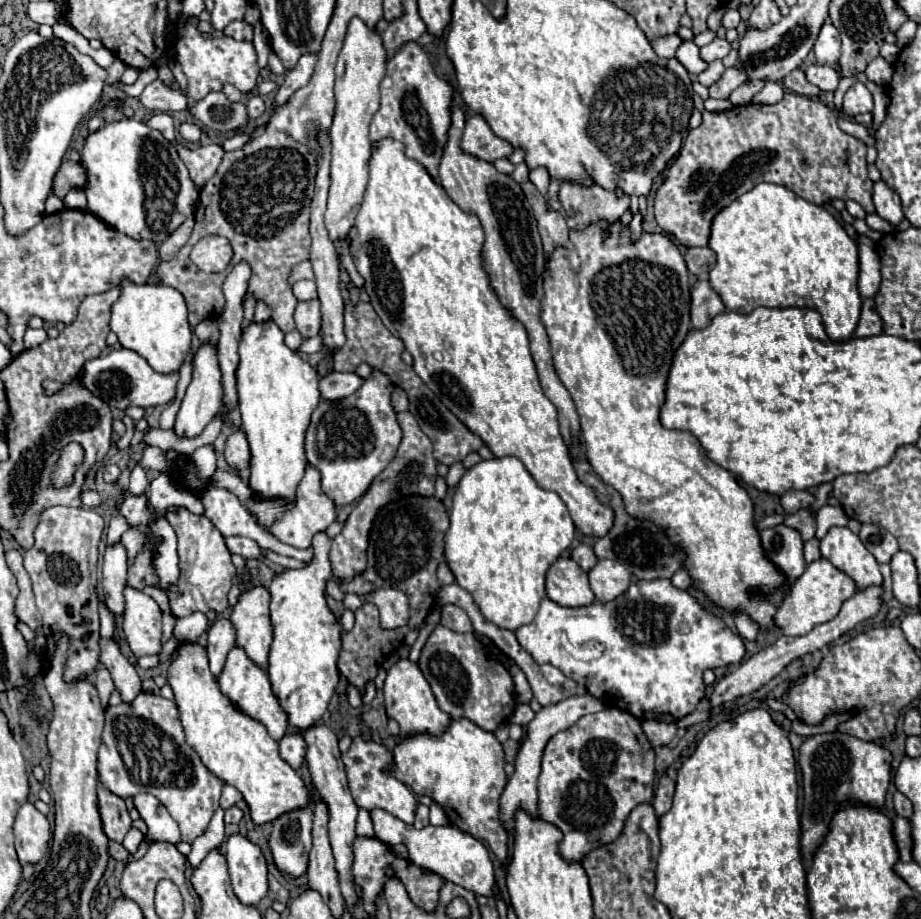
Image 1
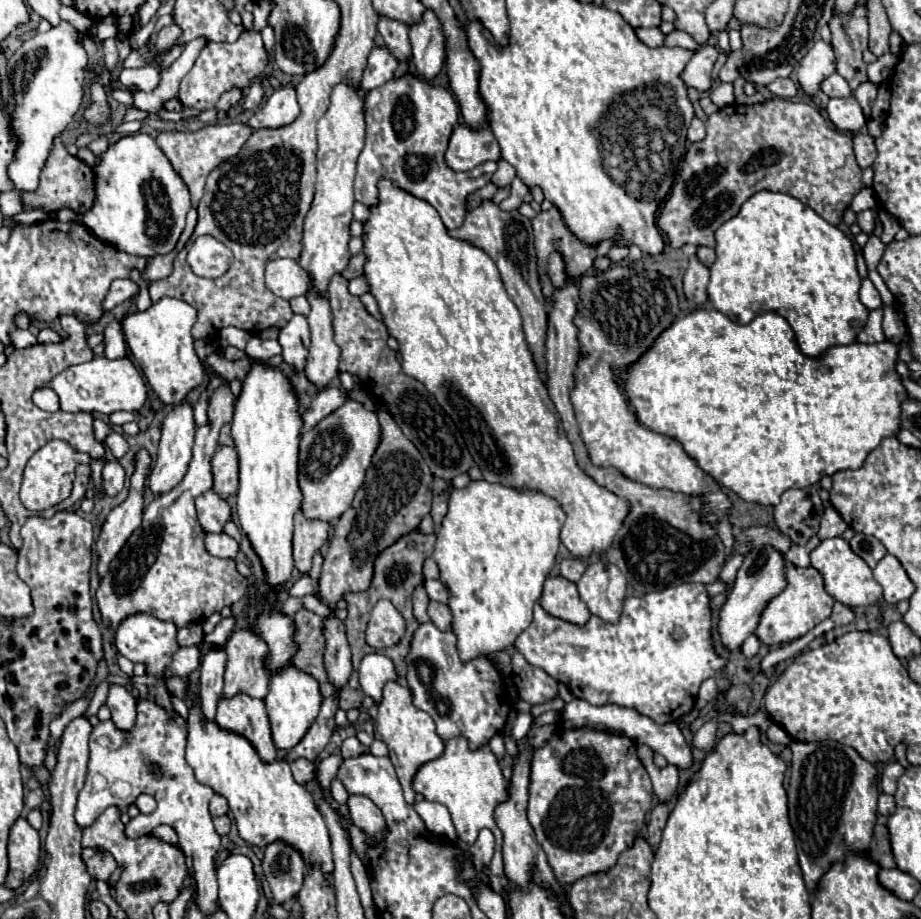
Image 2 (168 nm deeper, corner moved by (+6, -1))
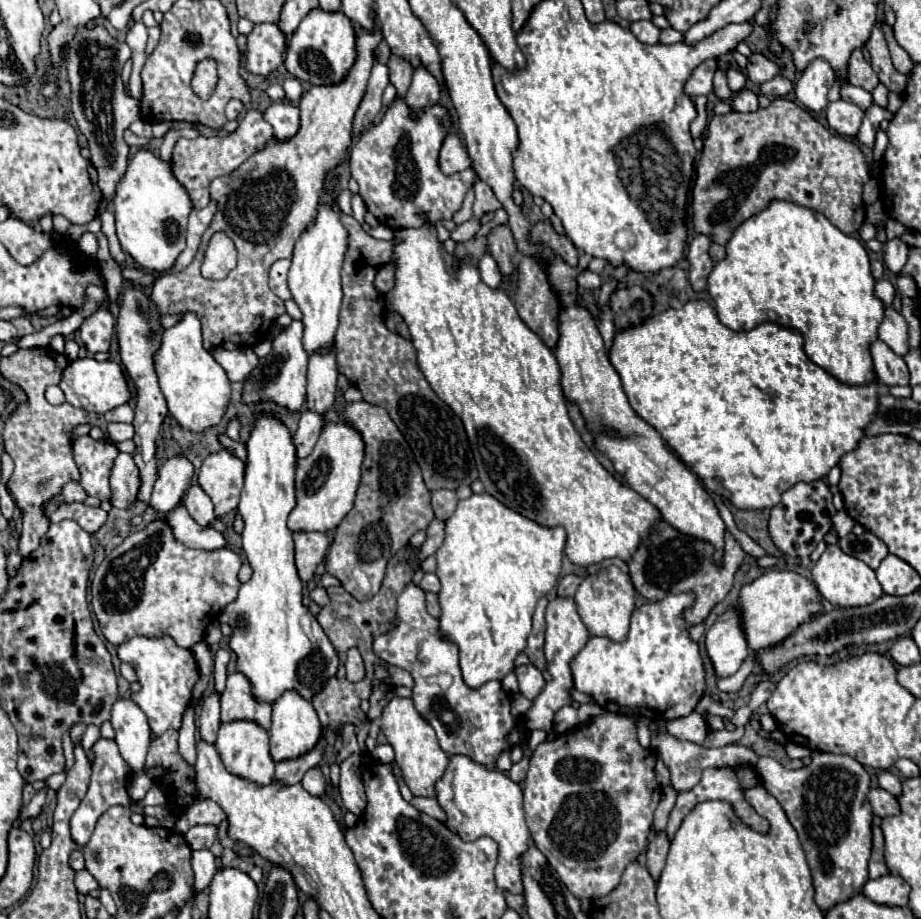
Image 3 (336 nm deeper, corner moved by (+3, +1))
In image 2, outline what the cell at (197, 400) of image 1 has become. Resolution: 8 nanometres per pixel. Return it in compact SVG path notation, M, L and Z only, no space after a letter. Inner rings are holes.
M182 402L172 408L172 412L166 414L162 422L162 438L158 446L158 456L156 456L156 466L148 478L148 486L154 494L166 494L174 486L178 486L188 470L188 464L192 460L192 444L194 444L194 432L196 432L196 422L194 422L194 406L190 402Z

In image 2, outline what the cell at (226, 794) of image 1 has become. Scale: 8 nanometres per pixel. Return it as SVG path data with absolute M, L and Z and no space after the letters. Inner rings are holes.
M214 794L214 798L210 800L210 814L212 816L222 816L222 814L228 814L228 800L220 794Z

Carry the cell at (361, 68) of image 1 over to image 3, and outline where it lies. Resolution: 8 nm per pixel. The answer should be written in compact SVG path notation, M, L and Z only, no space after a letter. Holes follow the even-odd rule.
M333 202L319 204L315 224L303 232L295 244L293 266L289 270L289 290L291 298L303 312L303 348L307 354L325 354L335 344L337 318L341 306L341 266L347 250L347 230L343 228L339 214L333 210Z

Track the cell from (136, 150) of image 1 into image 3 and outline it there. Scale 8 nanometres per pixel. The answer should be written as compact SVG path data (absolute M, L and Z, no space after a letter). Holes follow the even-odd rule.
M139 150L131 160L125 172L123 184L119 184L115 194L115 222L117 222L117 236L121 242L123 252L127 252L143 270L169 270L173 268L177 256L185 250L185 232L187 232L187 216L191 212L191 200L187 200L187 192L183 186L171 176L171 166L149 150Z

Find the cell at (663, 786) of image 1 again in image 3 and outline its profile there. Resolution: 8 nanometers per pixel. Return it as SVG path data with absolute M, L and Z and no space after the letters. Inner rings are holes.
M665 832L655 834L655 838L649 842L647 860L645 860L645 868L649 870L649 874L653 876L655 882L659 880L659 876L663 872L663 866L665 866L665 860L667 860L667 852L669 852L669 838L665 836Z

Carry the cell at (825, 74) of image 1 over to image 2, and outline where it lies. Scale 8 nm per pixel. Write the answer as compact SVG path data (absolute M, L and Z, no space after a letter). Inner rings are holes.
M836 72L822 80L820 90L822 90L826 96L830 96L830 98L834 98L834 96L842 96L842 98L844 98L844 96L852 94L852 90L850 90L848 82L846 82L840 74L836 74Z

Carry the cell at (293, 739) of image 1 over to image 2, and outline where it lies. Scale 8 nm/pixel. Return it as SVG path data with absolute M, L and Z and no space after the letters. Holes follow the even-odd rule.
M296 758L290 762L290 768L292 768L292 774L294 774L294 780L300 782L300 784L306 784L314 778L314 764L306 758Z

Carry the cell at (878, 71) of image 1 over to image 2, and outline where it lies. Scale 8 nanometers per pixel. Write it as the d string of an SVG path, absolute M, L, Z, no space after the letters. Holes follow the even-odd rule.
M866 80L866 82L862 82L862 84L854 90L854 94L856 94L856 98L858 98L860 106L864 108L866 118L868 118L868 116L870 116L870 104L872 104L872 100L874 100L874 98L876 98L876 94L878 94L878 86L876 86L874 82Z

